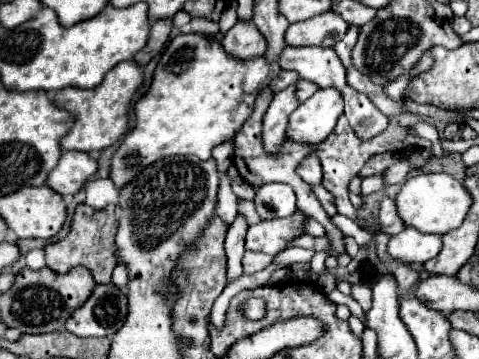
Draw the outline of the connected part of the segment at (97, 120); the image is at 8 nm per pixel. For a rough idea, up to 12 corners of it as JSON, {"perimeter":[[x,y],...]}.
{"perimeter":[[130,59],[94,89],[66,87],[54,103],[76,115],[62,149],[102,151],[130,131],[144,83]]}

